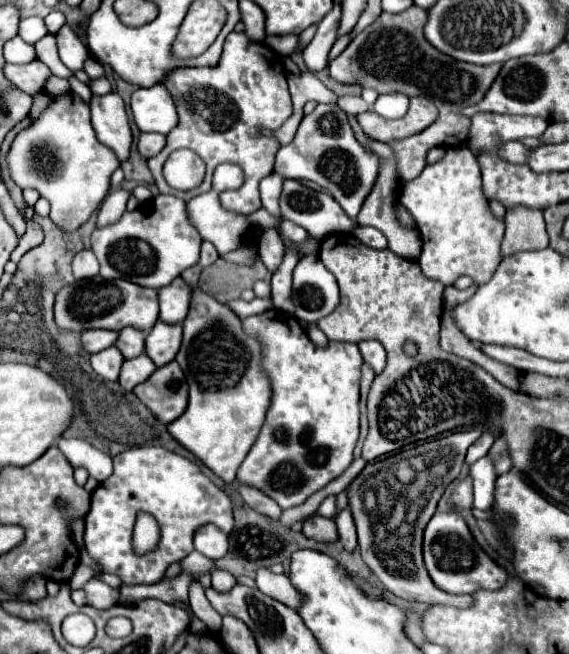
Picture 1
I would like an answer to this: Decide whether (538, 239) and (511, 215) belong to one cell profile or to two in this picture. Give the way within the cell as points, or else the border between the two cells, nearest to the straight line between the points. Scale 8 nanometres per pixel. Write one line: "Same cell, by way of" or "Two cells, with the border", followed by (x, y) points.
Same cell, by way of (524, 228)

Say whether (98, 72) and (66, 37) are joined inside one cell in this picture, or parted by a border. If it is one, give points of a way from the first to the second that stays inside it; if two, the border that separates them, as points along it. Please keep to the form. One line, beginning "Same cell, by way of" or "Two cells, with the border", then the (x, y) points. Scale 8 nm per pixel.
Two cells, with the border (83, 69), (84, 62), (89, 57), (92, 56)

